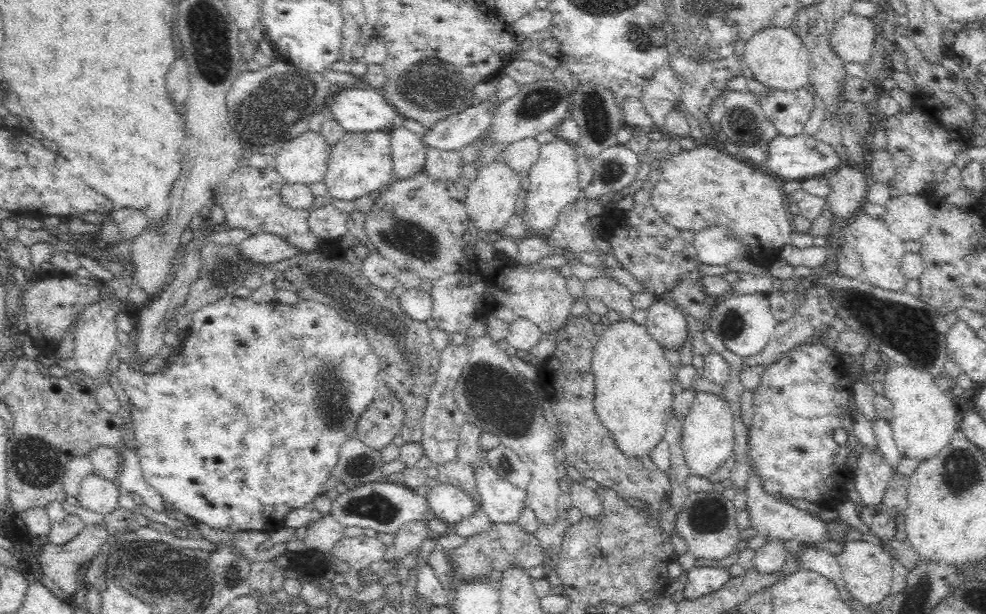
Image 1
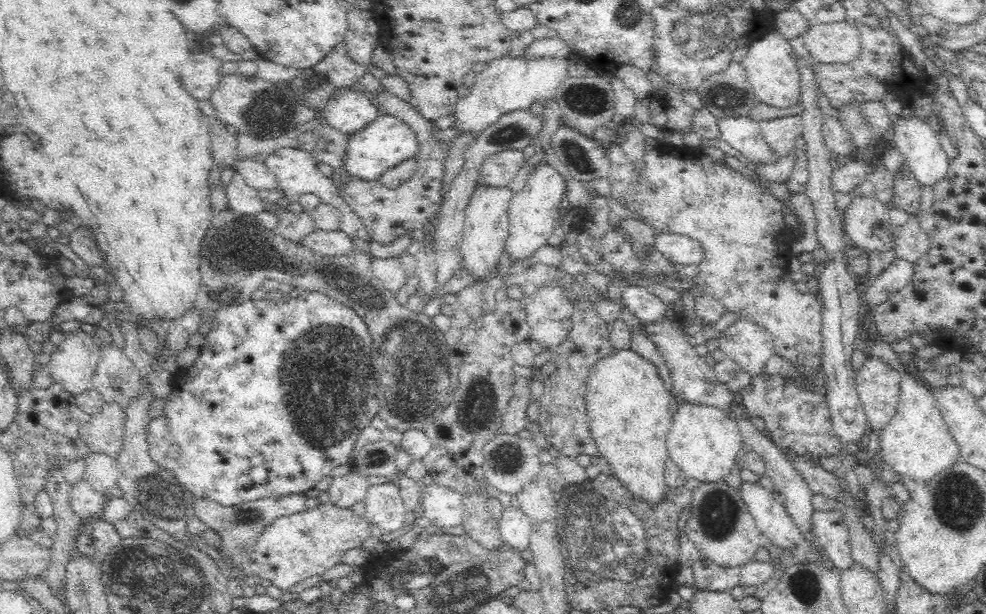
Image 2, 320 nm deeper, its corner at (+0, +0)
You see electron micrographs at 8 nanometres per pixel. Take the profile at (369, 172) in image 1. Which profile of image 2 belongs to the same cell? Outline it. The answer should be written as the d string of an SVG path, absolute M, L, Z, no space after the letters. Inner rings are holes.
M380 113L370 124L349 137L344 157L344 173L350 177L378 181L388 169L398 166L401 162L415 159L418 150L416 133L409 124L396 116Z

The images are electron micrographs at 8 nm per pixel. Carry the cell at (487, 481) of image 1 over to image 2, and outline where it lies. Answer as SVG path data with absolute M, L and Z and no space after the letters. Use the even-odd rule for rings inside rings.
M519 507L504 508L499 521L499 532L504 545L518 553L529 549L531 522Z

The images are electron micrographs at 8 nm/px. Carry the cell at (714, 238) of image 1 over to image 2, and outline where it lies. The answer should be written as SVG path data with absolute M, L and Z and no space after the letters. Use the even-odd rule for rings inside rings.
M657 233L655 236L655 250L674 264L700 264L703 250L698 241L686 235L676 233Z

